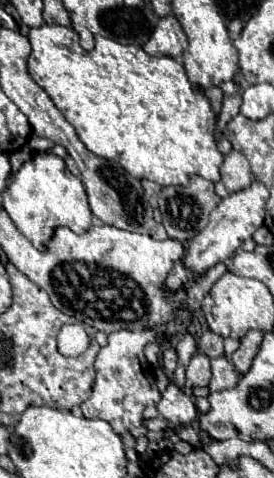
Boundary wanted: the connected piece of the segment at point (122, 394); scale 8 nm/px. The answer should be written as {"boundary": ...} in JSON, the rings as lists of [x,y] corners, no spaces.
{"boundary":[[[119,330],[109,334],[109,344],[103,346],[95,358],[95,382],[91,388],[91,396],[81,404],[81,412],[87,418],[107,420],[117,434],[127,434],[133,428],[143,424],[143,410],[147,406],[155,406],[161,400],[161,392],[157,390],[155,378],[149,372],[147,362],[143,360],[143,348],[149,342],[155,342],[157,330]]]}

